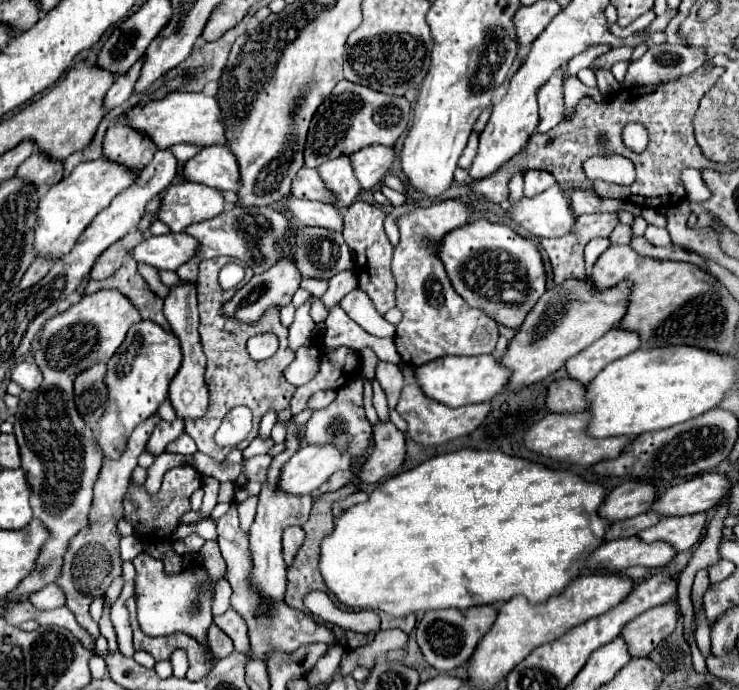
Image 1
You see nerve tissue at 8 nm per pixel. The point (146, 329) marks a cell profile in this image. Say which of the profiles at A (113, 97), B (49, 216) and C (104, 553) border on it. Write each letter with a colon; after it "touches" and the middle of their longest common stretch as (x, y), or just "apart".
A: apart
B: apart
C: touches (127, 439)

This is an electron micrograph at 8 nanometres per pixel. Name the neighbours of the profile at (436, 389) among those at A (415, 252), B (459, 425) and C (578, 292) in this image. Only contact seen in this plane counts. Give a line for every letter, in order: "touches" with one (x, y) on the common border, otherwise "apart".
A: touches (452, 355)
B: touches (444, 403)
C: touches (508, 370)

